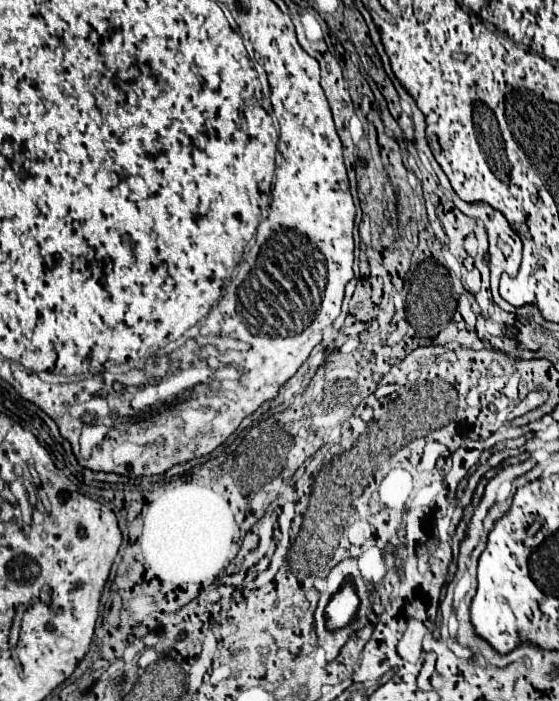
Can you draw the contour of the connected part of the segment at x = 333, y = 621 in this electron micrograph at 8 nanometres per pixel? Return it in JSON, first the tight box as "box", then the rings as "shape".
{"box":[327,583,359,629],"shape":[[[347,583],[333,595],[333,599],[327,605],[327,627],[329,629],[345,627],[347,623],[351,623],[355,619],[357,607],[359,607],[359,597],[357,597],[353,585]]]}

